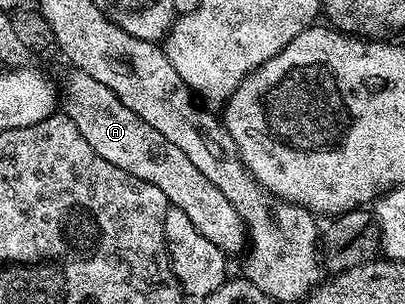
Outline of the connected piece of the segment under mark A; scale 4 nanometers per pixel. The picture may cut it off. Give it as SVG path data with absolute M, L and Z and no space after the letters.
M74 67L68 68L68 73L61 81L61 109L65 116L72 121L85 135L85 143L105 159L105 163L113 163L113 167L121 167L121 171L129 171L137 179L145 179L145 183L153 183L167 200L172 209L185 211L187 218L193 222L193 227L213 243L226 255L242 254L247 240L247 229L237 215L237 211L197 167L185 156L185 151L177 147L177 143L169 143L161 131L149 127L137 111L129 111L105 83L97 83L97 79L85 75L85 71Z

